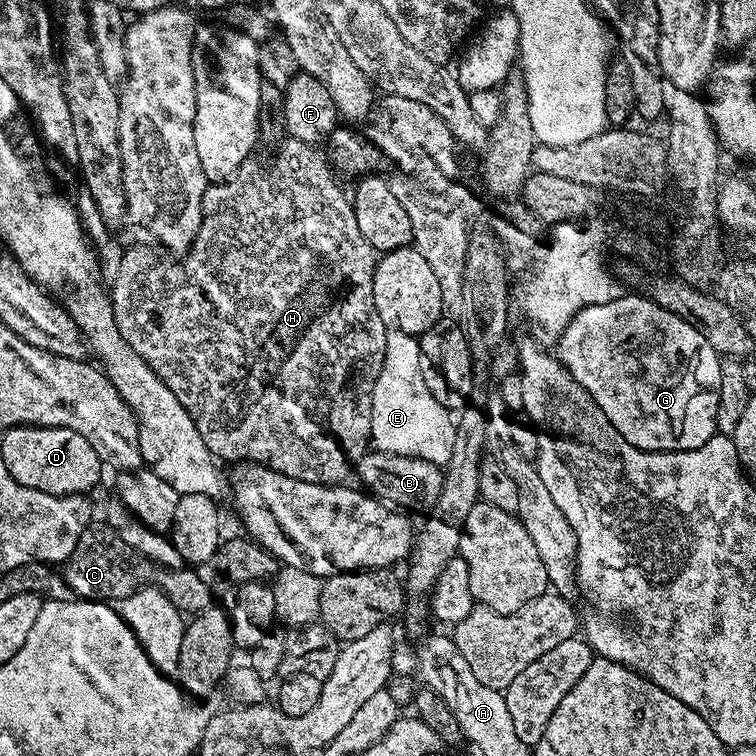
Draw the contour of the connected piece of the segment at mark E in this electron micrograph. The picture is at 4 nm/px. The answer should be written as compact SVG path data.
M389 331L386 358L372 382L371 443L384 453L411 456L444 466L454 449L455 430L453 413L442 407L438 398L426 390L426 382L422 382L419 339Z

